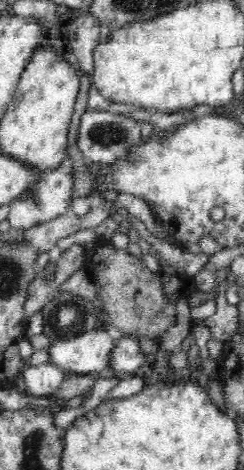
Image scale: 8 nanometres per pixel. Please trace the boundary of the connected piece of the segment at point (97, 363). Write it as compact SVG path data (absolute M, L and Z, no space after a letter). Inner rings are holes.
M93 330L89 334L63 340L54 340L48 347L51 362L72 374L95 375L111 370L117 335L112 330Z

